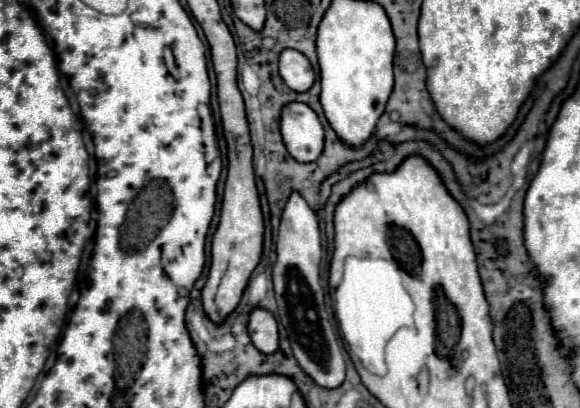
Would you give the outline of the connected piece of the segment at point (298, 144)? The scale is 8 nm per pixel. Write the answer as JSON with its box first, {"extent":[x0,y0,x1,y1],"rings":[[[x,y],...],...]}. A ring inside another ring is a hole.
{"extent":[281,103,323,163],"rings":[[[289,103],[281,113],[281,135],[287,151],[299,163],[313,163],[323,151],[323,125],[305,103]]]}

